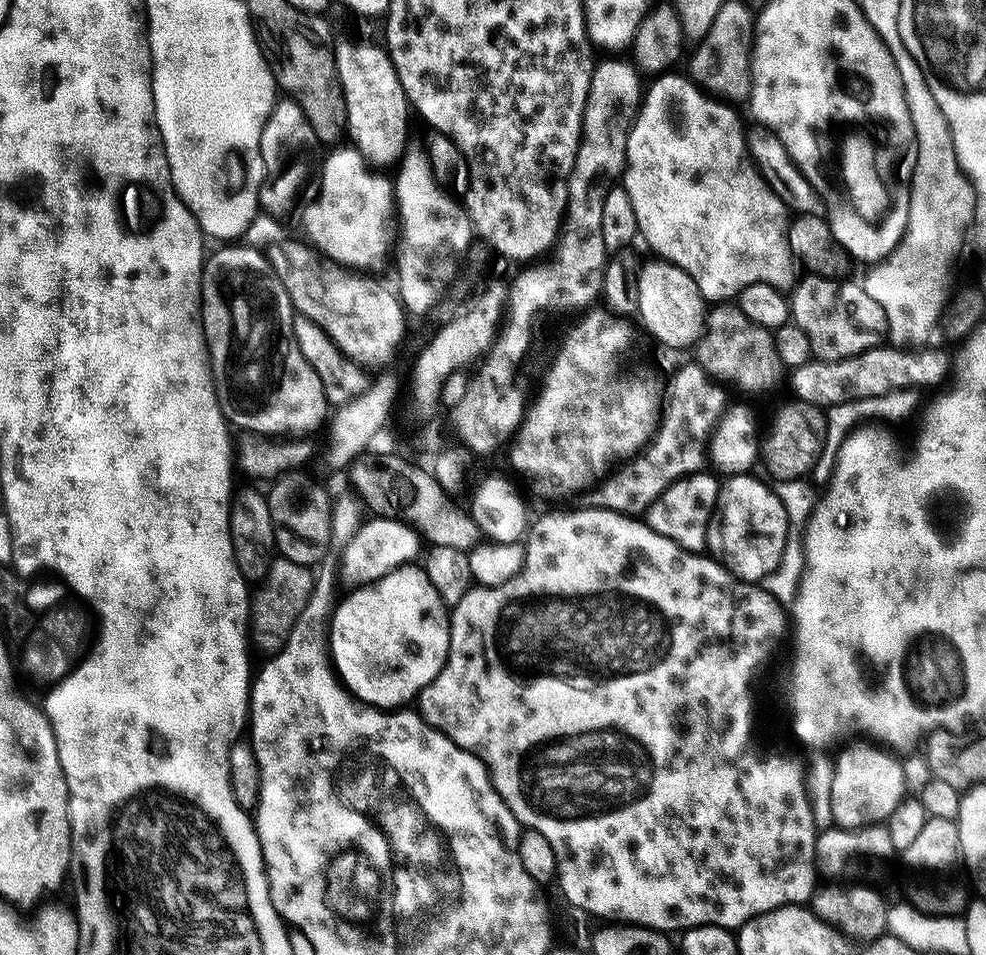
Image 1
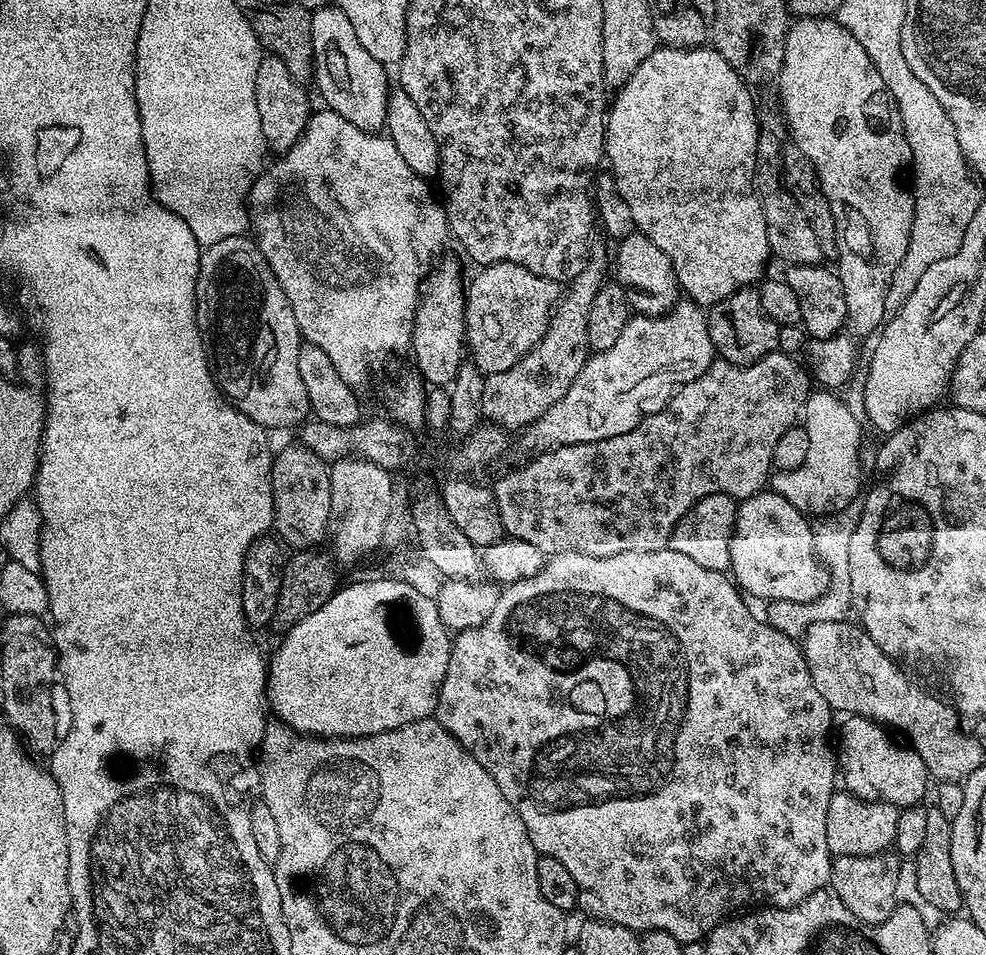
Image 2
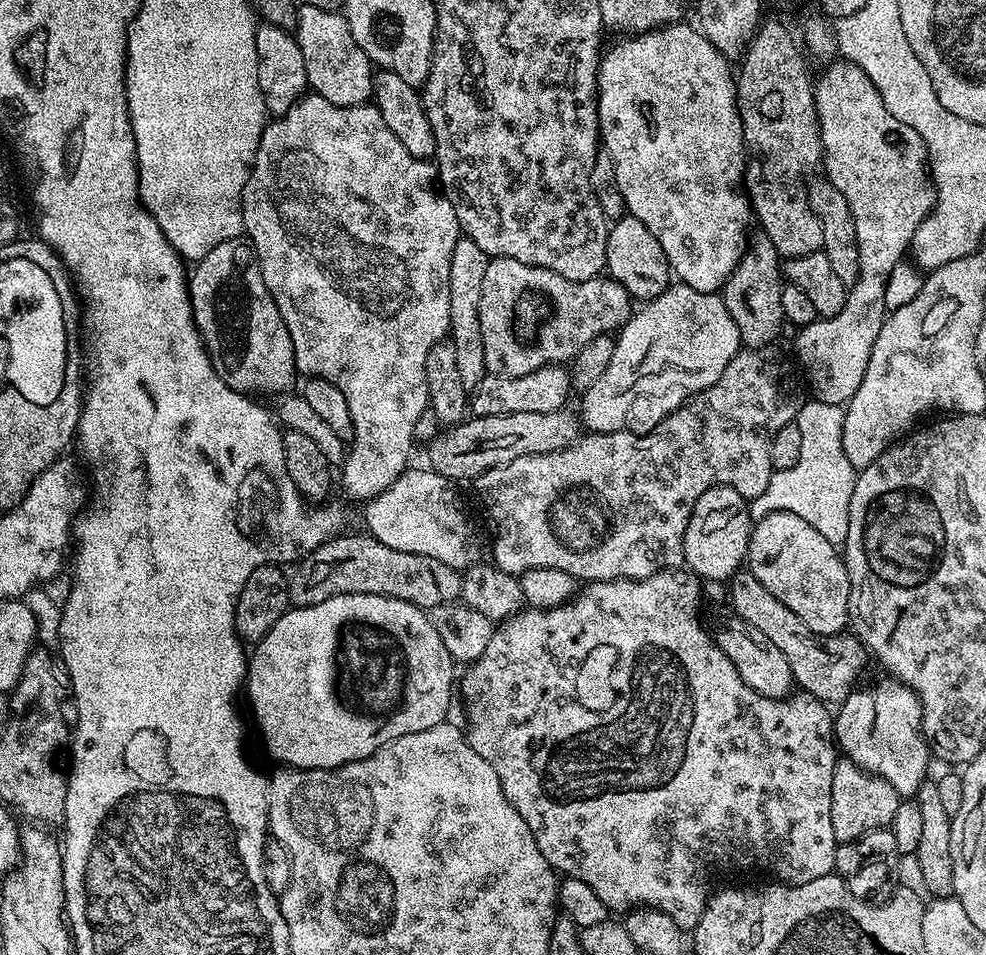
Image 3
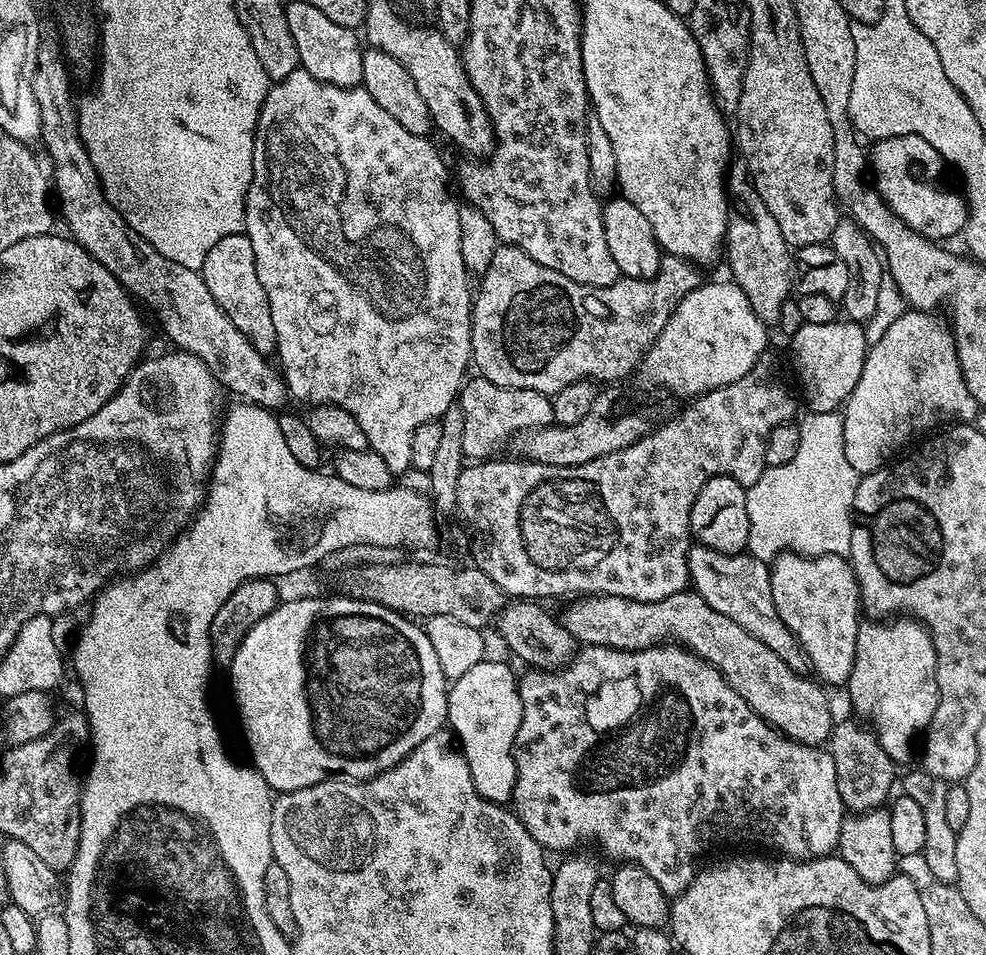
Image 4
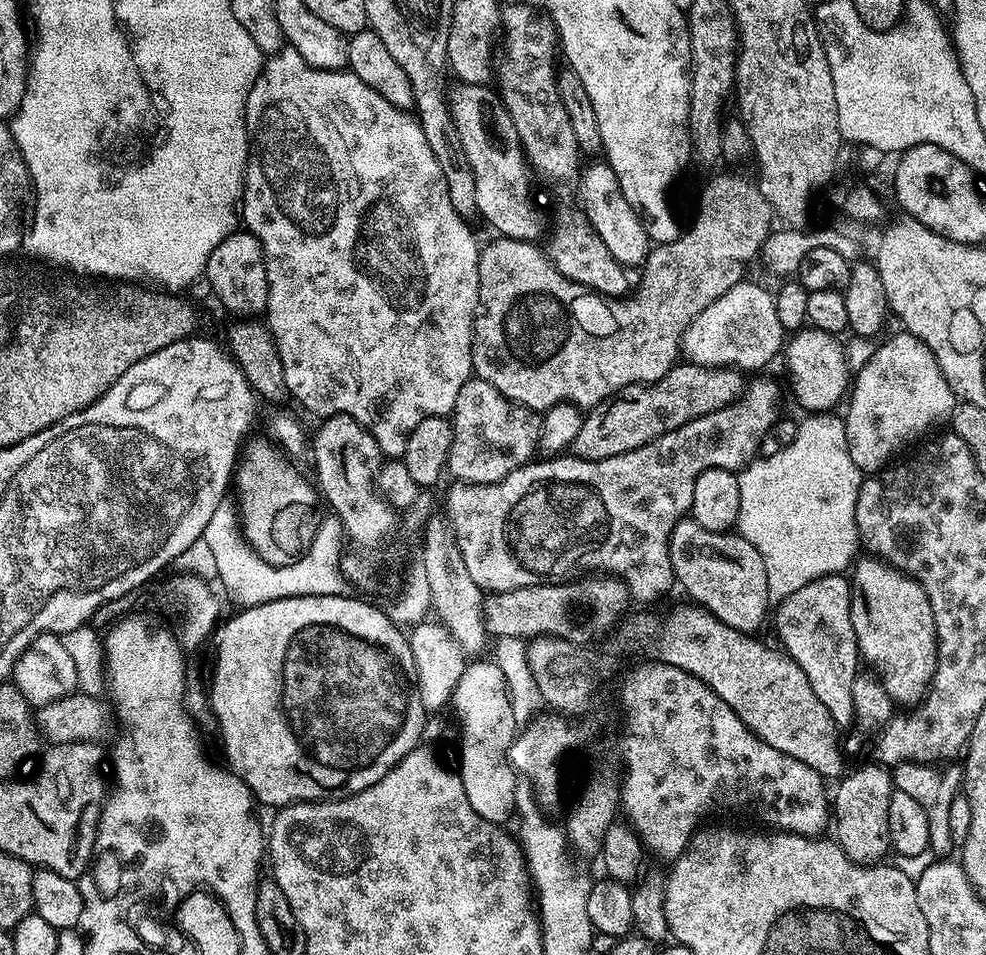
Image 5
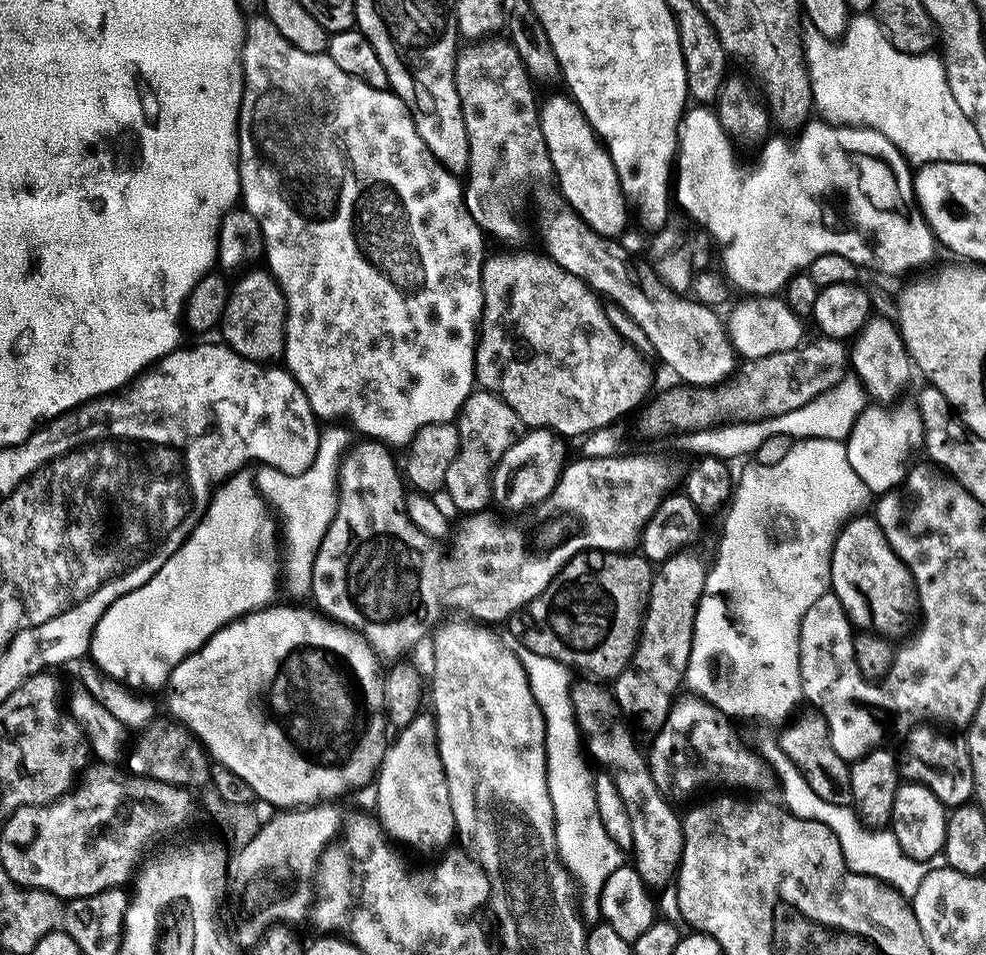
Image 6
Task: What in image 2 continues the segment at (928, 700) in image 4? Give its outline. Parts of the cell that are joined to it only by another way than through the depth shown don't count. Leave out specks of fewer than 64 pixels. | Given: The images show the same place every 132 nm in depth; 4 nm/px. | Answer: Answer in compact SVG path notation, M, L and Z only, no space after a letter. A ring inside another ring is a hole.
M853 716L845 721L844 733L840 736L840 748L838 744L838 768L842 773L843 787L859 800L883 800L885 804L895 804L899 809L919 805L928 784L930 788L930 777L918 753L903 743L895 744L881 725L866 720L863 716Z

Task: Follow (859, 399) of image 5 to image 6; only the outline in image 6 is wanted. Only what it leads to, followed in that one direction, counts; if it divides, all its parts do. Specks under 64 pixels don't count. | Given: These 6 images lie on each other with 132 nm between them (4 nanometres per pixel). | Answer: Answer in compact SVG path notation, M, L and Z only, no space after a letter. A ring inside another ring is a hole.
M908 404L894 406L865 407L857 417L850 430L846 443L850 466L854 466L854 474L862 478L869 493L883 494L891 491L906 474L908 455L912 448L920 448L924 443L924 423L920 417L919 407Z

